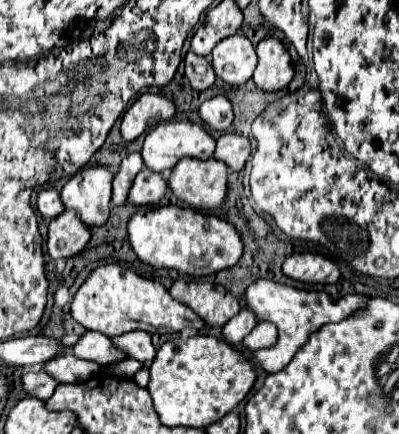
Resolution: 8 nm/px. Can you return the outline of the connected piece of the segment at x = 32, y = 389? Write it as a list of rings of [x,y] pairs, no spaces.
[[[30,369],[22,375],[22,389],[28,393],[28,397],[36,397],[36,399],[46,401],[54,393],[56,385],[58,385],[58,381],[48,377],[44,371]]]

